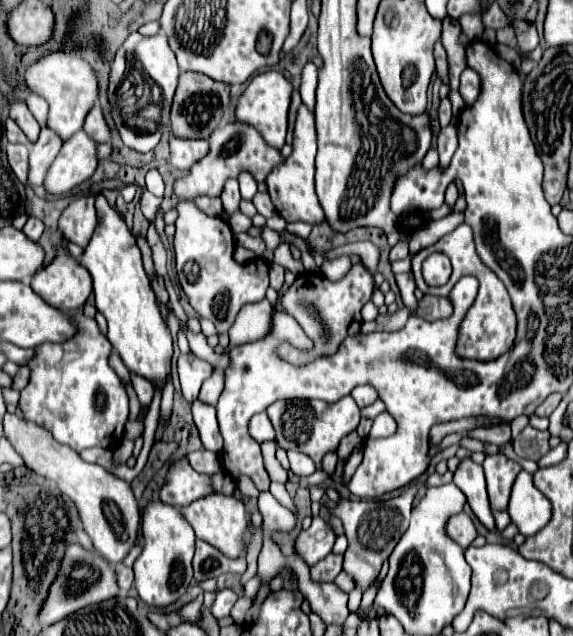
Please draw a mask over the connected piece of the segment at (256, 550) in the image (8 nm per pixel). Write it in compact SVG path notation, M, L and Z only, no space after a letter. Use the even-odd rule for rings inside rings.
M249 524L248 528L249 542L247 545L247 571L242 575L241 583L244 586L248 580L257 573L257 559L262 548L263 531L262 528L254 528Z

